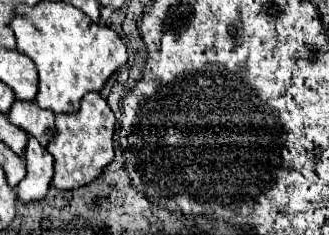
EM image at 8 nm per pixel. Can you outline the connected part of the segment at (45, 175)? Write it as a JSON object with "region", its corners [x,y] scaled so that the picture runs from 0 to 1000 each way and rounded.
{"region":[[[88,583],[82,634],[76,634],[76,685],[82,685],[82,745],[52,787],[58,847],[70,864],[125,855],[137,847],[161,762],[161,668],[137,626],[125,626],[112,591]]]}

